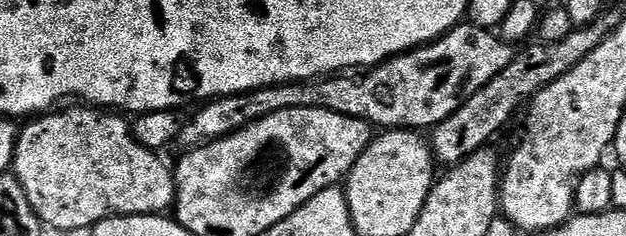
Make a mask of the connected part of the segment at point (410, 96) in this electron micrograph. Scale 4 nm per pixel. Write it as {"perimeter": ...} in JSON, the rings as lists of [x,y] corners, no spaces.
{"perimeter":[[[460,24],[437,41],[396,54],[367,73],[340,72],[309,82],[270,86],[249,94],[214,99],[202,105],[198,109],[200,111],[180,127],[177,142],[183,146],[182,149],[195,149],[227,134],[234,134],[243,126],[273,112],[297,107],[299,102],[319,102],[319,108],[363,119],[383,130],[429,130],[457,112],[457,108],[461,108],[461,104],[469,100],[473,92],[485,88],[485,84],[489,84],[497,72],[509,68],[516,53],[516,47],[503,41],[495,30]]]}

